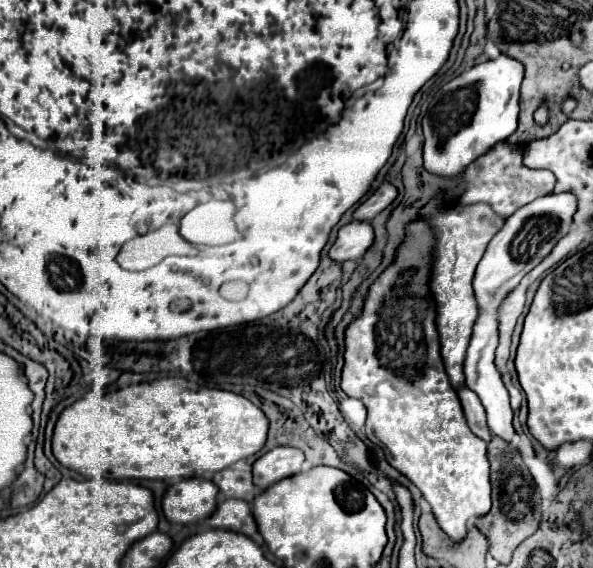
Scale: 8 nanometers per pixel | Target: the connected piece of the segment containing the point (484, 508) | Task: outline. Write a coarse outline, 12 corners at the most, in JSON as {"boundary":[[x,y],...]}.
{"boundary":[[412,221],[346,329],[342,391],[456,543],[486,443],[444,371]]}

